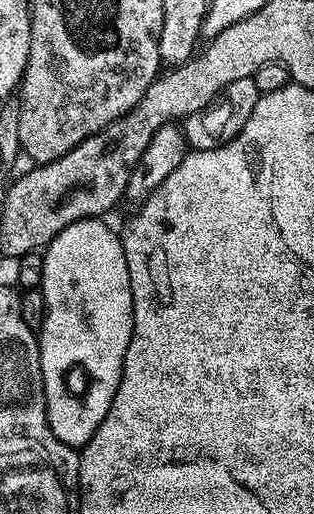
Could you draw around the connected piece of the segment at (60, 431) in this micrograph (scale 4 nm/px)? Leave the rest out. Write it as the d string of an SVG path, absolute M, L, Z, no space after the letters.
M84 218L75 224L67 224L59 236L55 236L49 241L48 246L43 251L42 260L42 282L39 289L45 297L45 323L41 325L39 331L39 341L41 344L41 371L43 372L43 384L45 385L45 399L47 400L47 418L51 432L63 444L74 448L85 446L91 440L91 436L103 424L107 412L113 403L115 392L119 388L119 380L123 376L123 364L127 356L127 348L131 346L131 336L133 335L133 297L131 296L131 276L127 272L127 256L123 252L121 238L105 223L101 218Z

